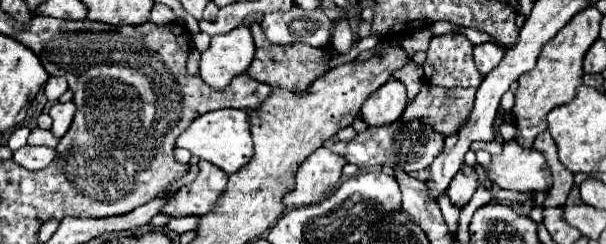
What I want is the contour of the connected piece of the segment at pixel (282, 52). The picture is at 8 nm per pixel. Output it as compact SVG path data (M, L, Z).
M258 23L250 25L254 43L256 43L256 55L252 65L248 67L248 75L260 83L268 83L270 87L284 87L284 89L292 89L292 91L304 91L314 79L318 79L322 73L326 73L326 63L330 59L330 55L324 55L320 59L314 57L314 47L304 45L304 43L296 43L296 45L288 45L288 47L280 47L280 45L272 45L266 37L264 31L260 29Z

